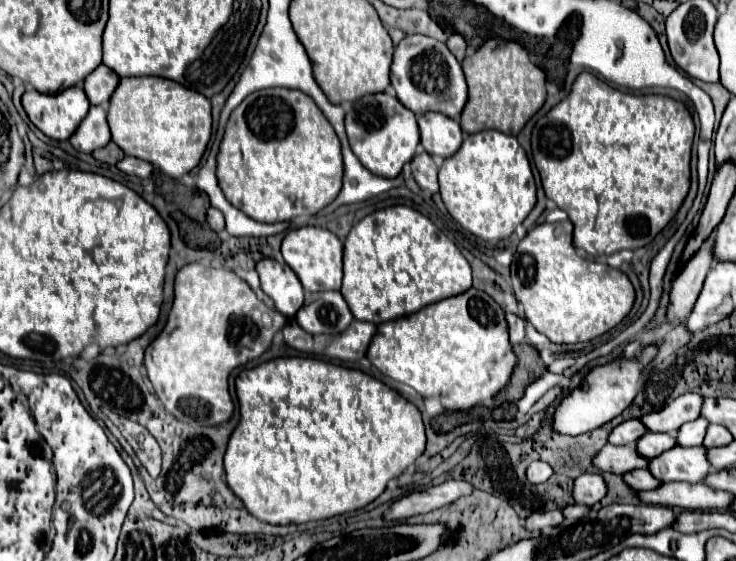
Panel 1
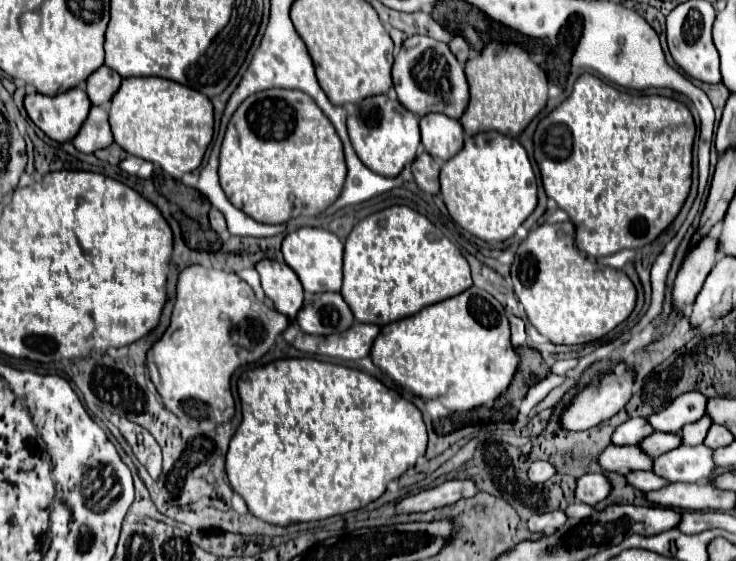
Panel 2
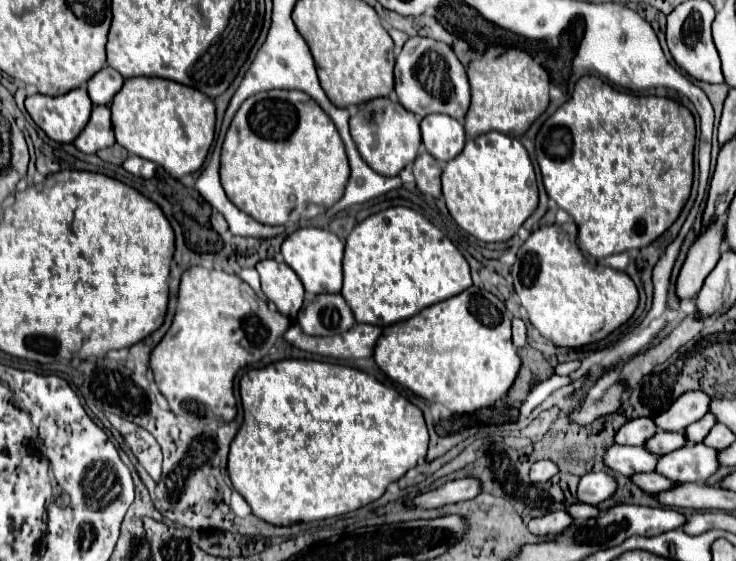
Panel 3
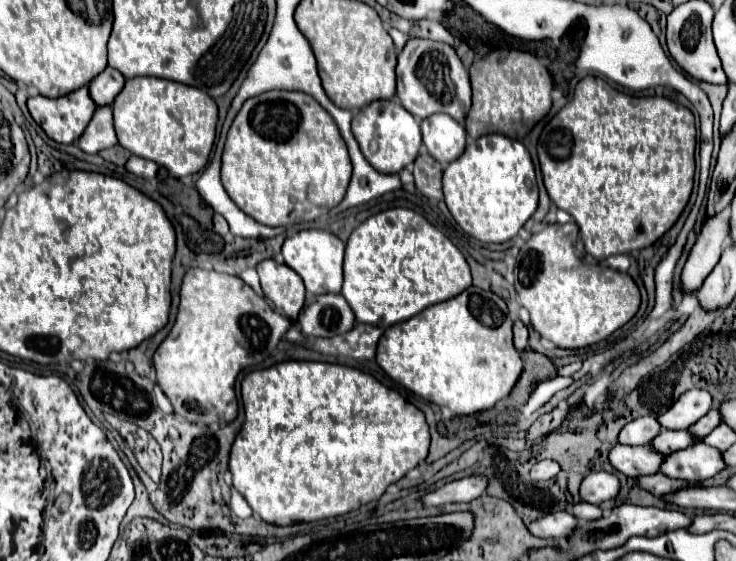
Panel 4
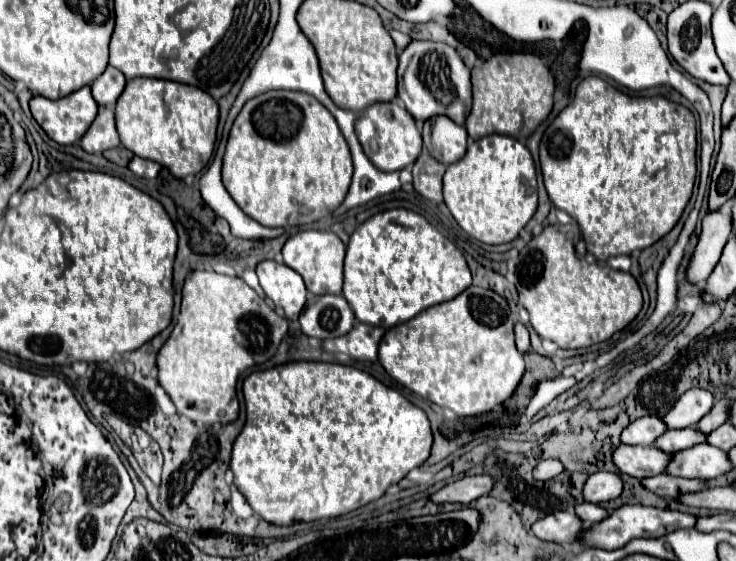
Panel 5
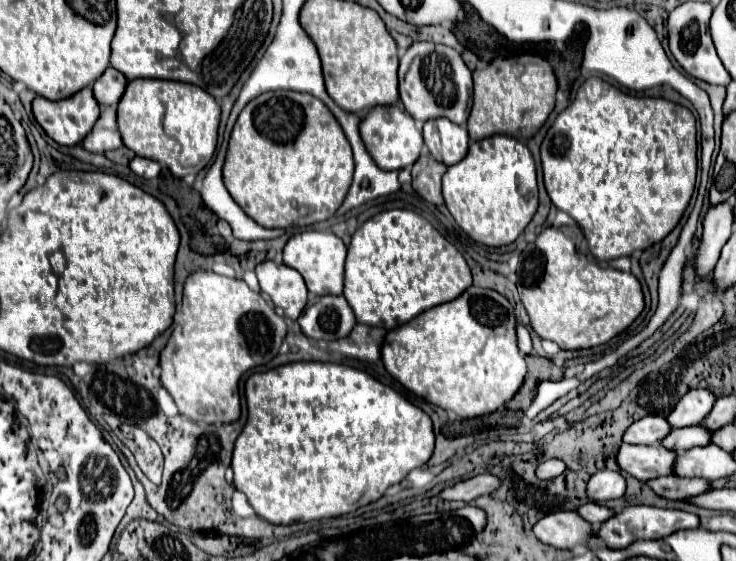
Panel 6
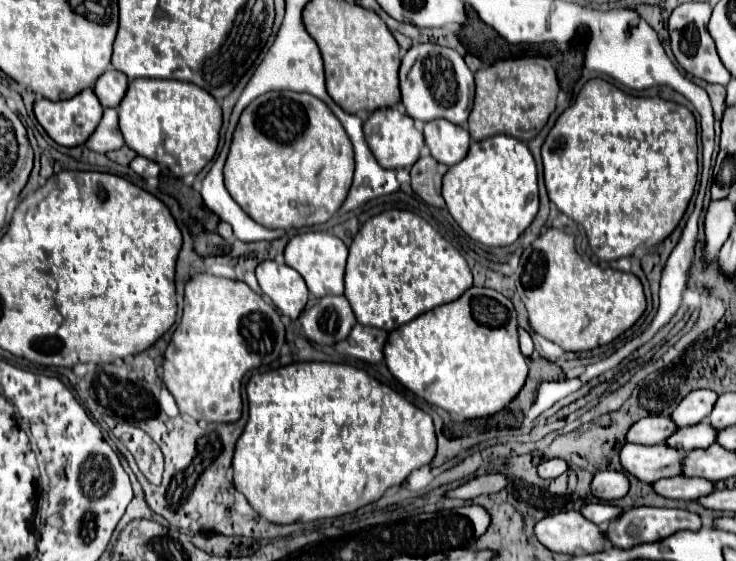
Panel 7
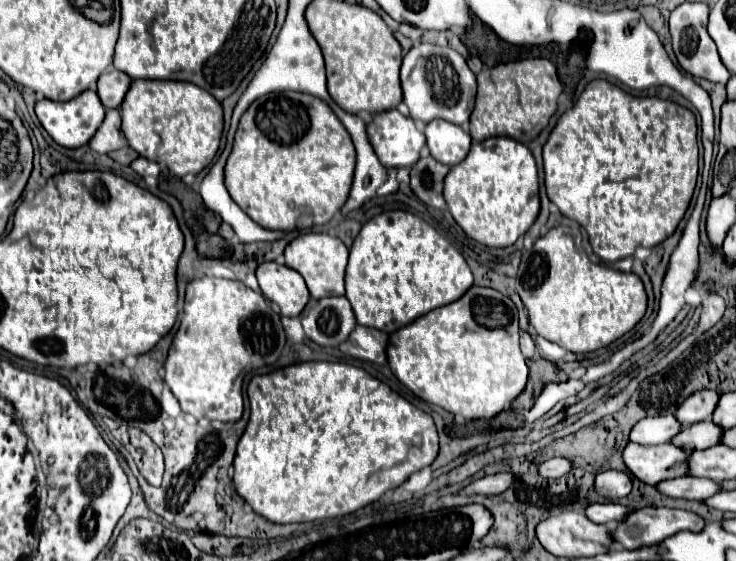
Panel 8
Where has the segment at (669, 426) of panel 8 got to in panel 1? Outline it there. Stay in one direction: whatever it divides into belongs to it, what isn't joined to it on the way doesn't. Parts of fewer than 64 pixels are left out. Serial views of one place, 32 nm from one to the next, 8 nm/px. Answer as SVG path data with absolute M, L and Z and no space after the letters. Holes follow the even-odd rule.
M632 418L632 420L626 420L626 422L618 424L618 426L610 432L608 442L610 442L610 444L628 446L628 444L634 444L642 434L646 434L646 428L642 428L642 424L640 424L638 418Z

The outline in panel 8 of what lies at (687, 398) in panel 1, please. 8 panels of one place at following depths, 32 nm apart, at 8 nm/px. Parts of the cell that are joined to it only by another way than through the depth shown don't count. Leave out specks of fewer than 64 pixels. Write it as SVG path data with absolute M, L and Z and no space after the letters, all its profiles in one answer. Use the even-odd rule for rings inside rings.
M700 390L700 392L694 392L692 396L688 396L688 400L684 400L678 410L676 410L676 420L682 424L682 426L690 426L690 424L696 424L696 422L702 422L702 420L708 420L710 414L714 412L716 408L716 402L718 402L718 394L714 390Z

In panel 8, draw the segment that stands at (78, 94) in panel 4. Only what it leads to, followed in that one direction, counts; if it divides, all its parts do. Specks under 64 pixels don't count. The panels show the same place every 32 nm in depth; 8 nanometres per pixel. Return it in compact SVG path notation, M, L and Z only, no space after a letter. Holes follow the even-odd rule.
M84 90L80 96L76 96L68 102L52 102L46 98L38 100L36 102L36 116L56 144L60 144L64 148L80 148L94 136L100 122L104 120L104 106L100 104L94 90Z

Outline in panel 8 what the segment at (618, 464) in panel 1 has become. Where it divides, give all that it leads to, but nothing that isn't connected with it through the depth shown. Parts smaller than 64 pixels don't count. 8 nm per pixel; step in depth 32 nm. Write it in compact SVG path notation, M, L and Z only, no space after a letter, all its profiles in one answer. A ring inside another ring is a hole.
M630 442L622 452L622 460L638 480L650 486L668 478L686 476L686 452L672 444L642 446Z

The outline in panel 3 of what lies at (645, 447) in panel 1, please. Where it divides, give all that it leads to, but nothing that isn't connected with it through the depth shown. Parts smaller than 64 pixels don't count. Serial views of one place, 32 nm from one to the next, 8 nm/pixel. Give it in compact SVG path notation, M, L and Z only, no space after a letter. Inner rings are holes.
M656 432L650 440L646 440L646 450L652 452L654 456L662 456L662 454L668 454L680 446L684 446L686 440L684 440L684 434L680 432Z

